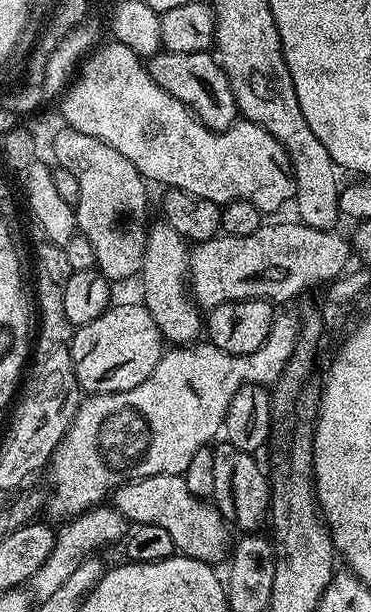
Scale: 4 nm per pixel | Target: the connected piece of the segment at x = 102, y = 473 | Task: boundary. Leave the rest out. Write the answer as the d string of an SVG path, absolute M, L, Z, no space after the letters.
M278 313L267 340L263 340L255 352L228 354L208 340L200 344L177 344L169 348L173 350L166 349L162 353L159 364L155 364L155 372L151 372L143 384L135 384L135 388L127 388L127 392L86 397L47 467L49 482L53 485L53 494L51 490L47 498L47 514L60 520L72 520L94 506L102 505L128 482L160 474L184 475L195 452L206 449L214 441L212 438L222 433L225 413L235 392L247 382L269 388L279 380L283 368L287 368L287 360L291 360L295 352L298 333L299 318Z

